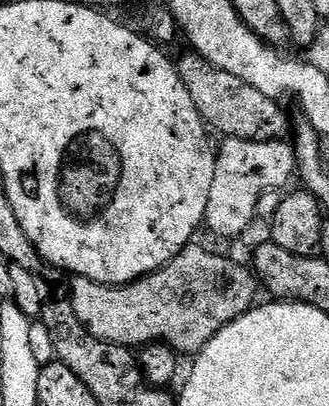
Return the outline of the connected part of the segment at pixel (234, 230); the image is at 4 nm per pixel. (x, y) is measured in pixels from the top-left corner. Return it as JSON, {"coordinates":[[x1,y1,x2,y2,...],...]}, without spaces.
{"coordinates":[[223,138,221,144,223,147,218,147,217,157,215,159,215,175,213,176,213,188,209,188,209,204,207,205,207,217,205,219,206,229,211,229,213,233,219,238,239,238,251,226,251,221,256,221,258,208,258,201,261,199,263,193,270,190,282,191,283,185,286,184,290,178,294,179,297,174,297,167,295,164,295,148,290,141,280,140,277,142,250,142,249,140,241,140,240,138]]}

